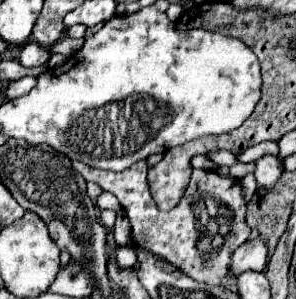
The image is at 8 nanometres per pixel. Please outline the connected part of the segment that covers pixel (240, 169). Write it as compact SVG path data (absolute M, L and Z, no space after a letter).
M238 162L233 166L217 166L215 171L219 172L219 174L229 174L233 176L233 178L241 179L248 173L253 173L255 168L255 163L242 163Z

